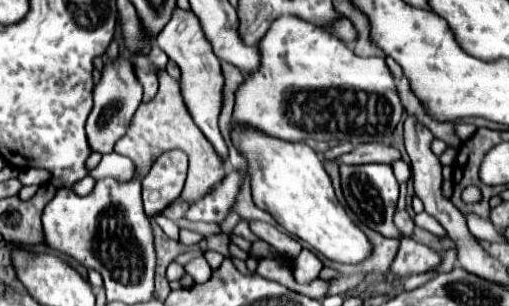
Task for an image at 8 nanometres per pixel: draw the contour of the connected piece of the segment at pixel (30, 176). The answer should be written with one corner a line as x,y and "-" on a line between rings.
23,169
17,177
23,185
45,185
51,179
51,173
47,169

